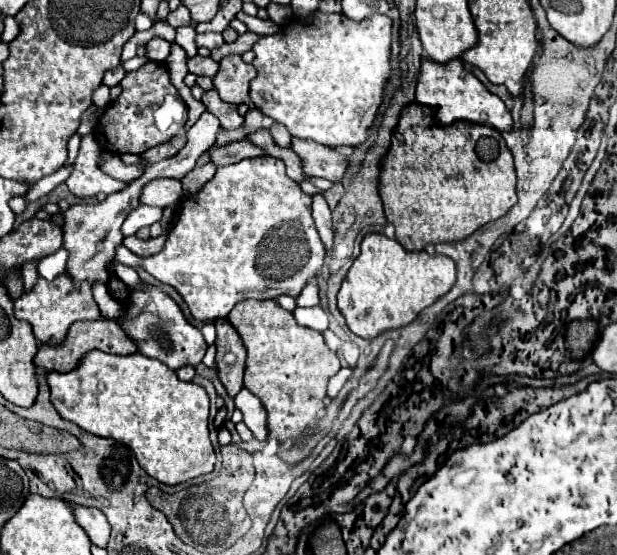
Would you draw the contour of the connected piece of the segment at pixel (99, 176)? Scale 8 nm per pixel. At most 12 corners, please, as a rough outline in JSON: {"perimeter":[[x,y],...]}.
{"perimeter":[[81,139],[67,187],[75,197],[111,195],[125,183],[99,169],[101,145]]}

